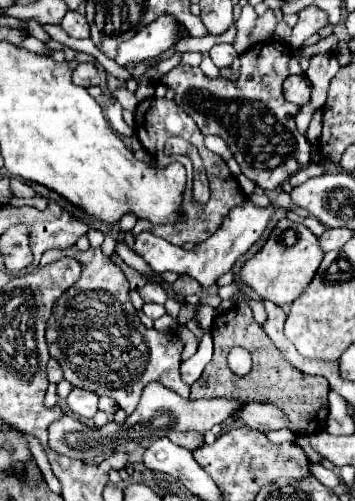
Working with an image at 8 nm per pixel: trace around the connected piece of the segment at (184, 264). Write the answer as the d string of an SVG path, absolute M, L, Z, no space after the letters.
M246 199L242 205L236 205L228 213L228 217L224 217L224 223L220 225L220 229L216 229L216 233L212 233L206 241L196 243L194 249L190 249L190 251L184 251L182 247L176 247L148 231L136 235L134 251L138 255L142 255L146 259L146 263L152 267L152 271L158 275L162 275L164 271L174 271L178 275L184 273L184 275L190 275L192 279L196 279L202 287L212 287L212 285L216 285L216 279L220 275L224 275L226 271L230 271L234 261L240 255L244 255L258 241L258 237L264 233L266 223L274 215L274 211L276 211L274 205L258 207L250 199Z

